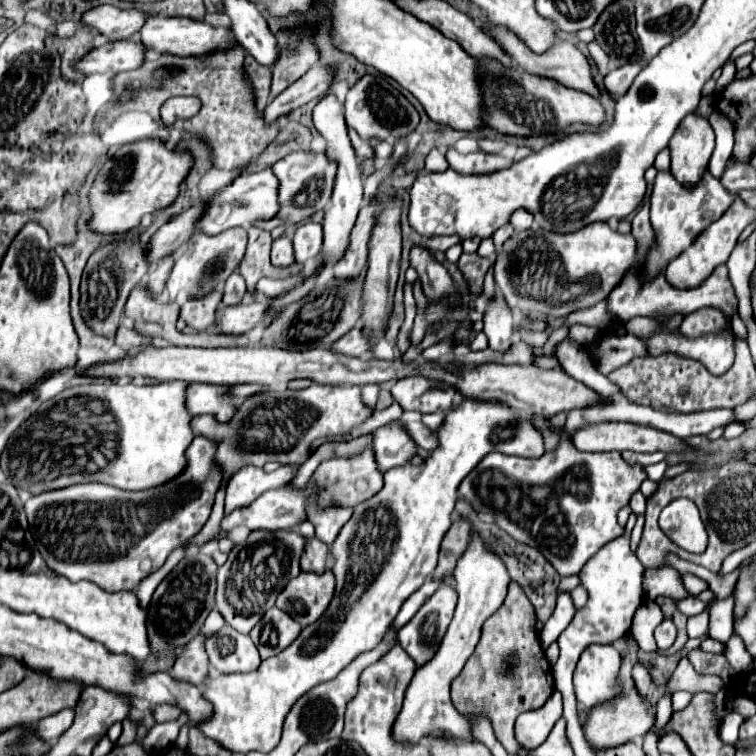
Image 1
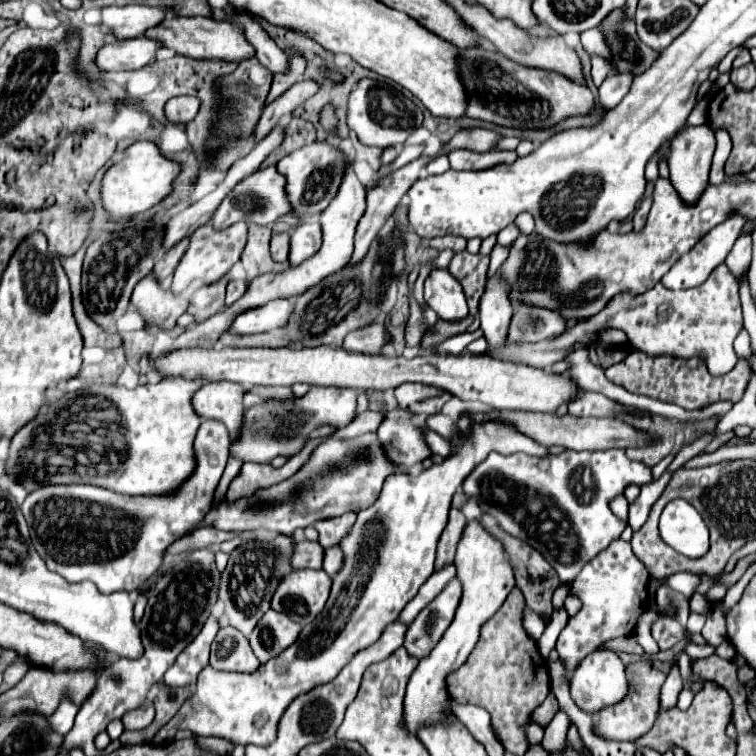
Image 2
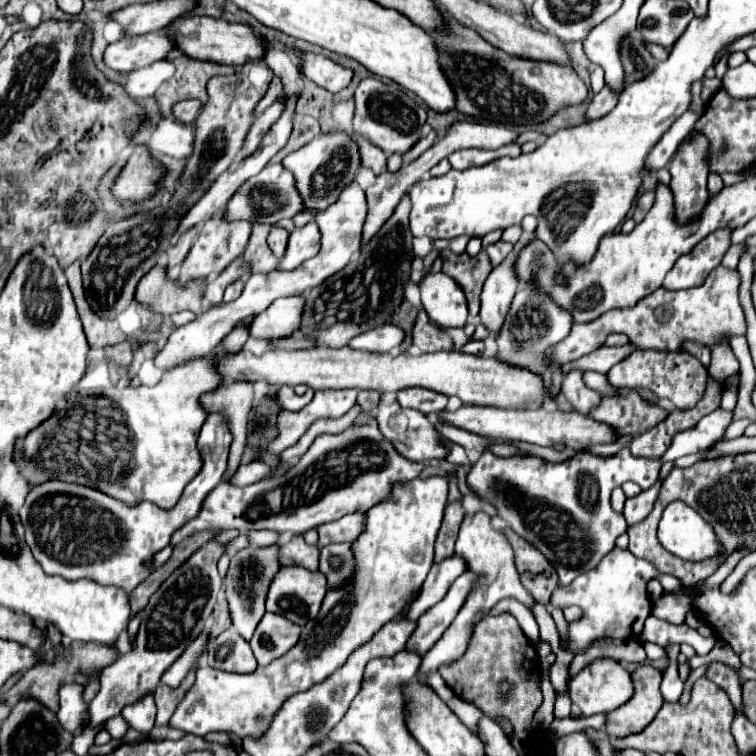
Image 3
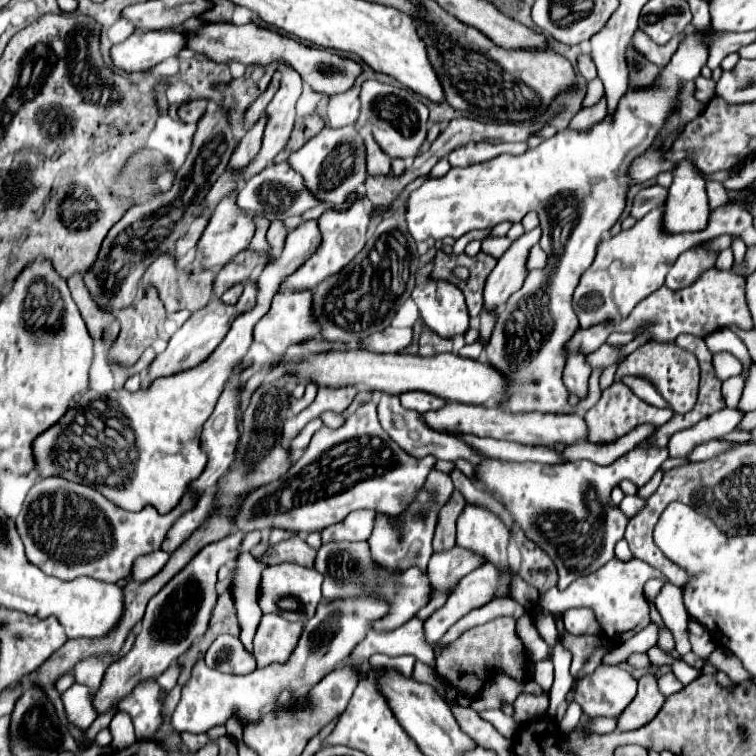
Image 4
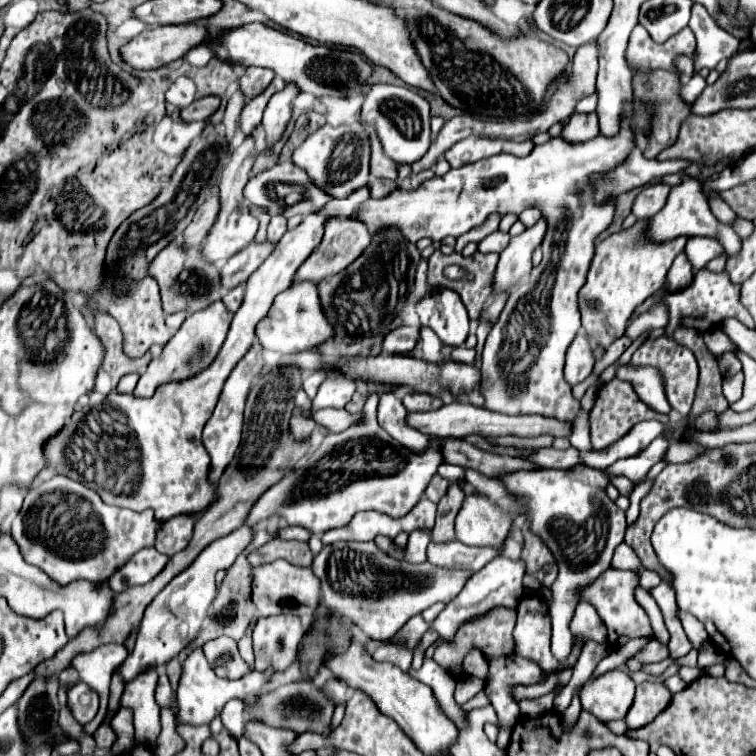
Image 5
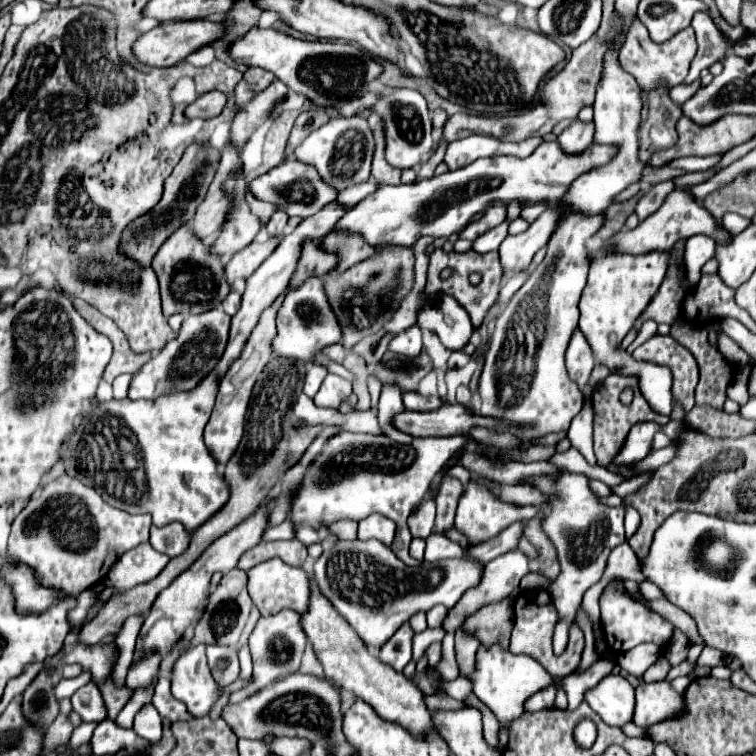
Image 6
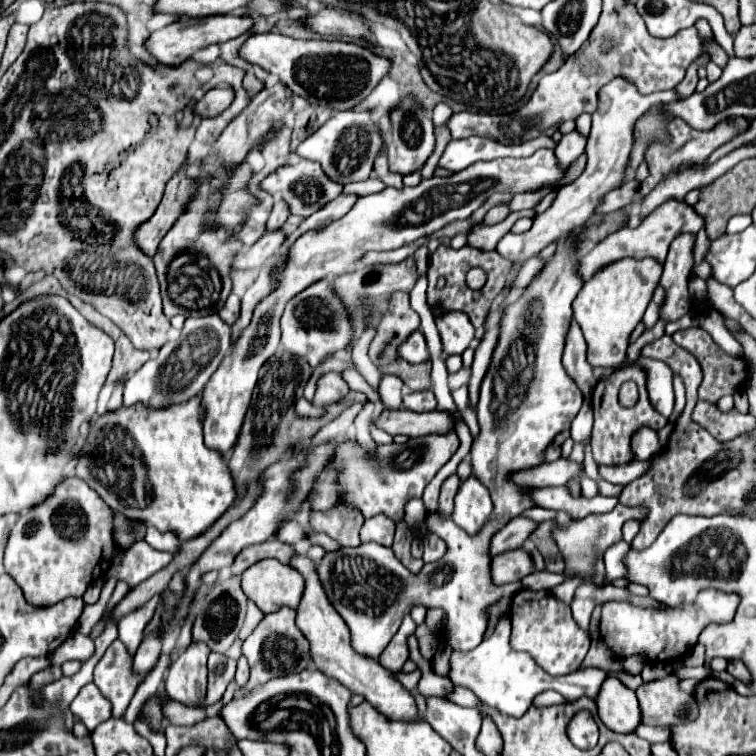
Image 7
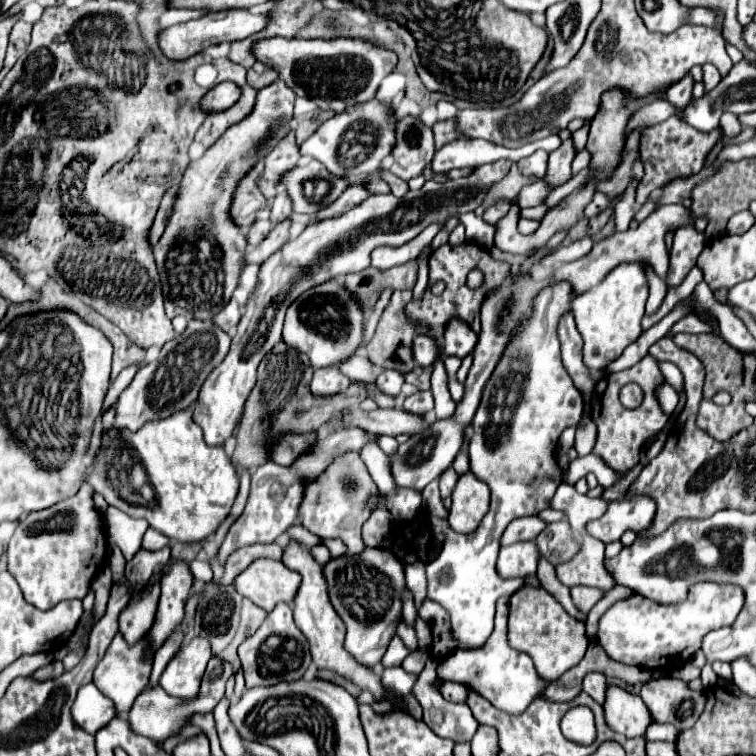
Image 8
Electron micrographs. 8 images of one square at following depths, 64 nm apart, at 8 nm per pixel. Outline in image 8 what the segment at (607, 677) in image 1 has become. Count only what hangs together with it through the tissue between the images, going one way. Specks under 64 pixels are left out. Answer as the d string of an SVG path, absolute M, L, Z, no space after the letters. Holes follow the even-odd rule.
M608 684L606 688L604 720L614 728L614 732L628 738L644 736L646 726L652 724L652 716L642 698L616 684Z

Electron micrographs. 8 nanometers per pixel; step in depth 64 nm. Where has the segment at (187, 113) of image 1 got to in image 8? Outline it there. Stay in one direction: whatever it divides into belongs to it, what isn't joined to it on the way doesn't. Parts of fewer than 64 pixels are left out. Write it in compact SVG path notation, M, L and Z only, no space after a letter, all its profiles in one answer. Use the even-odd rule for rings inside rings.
M222 82L210 88L202 98L202 108L206 108L206 114L214 114L220 110L230 108L240 98L240 88L232 82Z

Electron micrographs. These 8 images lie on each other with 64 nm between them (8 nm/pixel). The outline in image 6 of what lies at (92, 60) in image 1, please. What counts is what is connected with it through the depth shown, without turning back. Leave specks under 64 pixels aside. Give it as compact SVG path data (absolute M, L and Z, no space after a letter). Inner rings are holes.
M190 20L190 22L164 22L152 28L150 32L142 34L134 46L132 54L138 62L146 66L174 66L180 60L184 60L188 54L198 50L200 46L210 44L212 40L220 38L224 34L224 24L210 22L210 20Z

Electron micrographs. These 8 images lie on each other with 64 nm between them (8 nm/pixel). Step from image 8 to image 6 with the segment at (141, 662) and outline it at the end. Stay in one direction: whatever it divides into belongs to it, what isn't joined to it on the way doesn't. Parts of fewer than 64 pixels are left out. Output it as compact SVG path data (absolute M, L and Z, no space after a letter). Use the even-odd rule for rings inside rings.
M112 678L106 680L106 684L102 684L100 690L102 690L102 698L108 708L108 718L114 720L118 716L118 712L124 708L124 704L130 700L130 692L126 688L116 688L112 684Z

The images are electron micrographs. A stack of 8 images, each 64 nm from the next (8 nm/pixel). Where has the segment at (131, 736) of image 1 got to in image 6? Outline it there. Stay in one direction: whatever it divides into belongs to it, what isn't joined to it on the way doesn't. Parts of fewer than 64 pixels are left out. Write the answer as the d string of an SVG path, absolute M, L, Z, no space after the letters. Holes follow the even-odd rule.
M151 652L146 658L142 658L134 668L130 668L126 678L126 688L130 688L132 692L136 692L138 688L150 688L158 678L161 660L159 652ZM144 704L134 718L134 732L148 742L158 742L162 736L162 718L154 704Z

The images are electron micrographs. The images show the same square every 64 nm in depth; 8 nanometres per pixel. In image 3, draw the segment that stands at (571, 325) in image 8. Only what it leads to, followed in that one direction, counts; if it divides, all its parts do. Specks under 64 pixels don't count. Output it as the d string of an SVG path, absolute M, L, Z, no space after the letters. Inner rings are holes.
M582 370L568 372L562 382L562 392L578 414L588 414L602 402L602 396L582 382Z

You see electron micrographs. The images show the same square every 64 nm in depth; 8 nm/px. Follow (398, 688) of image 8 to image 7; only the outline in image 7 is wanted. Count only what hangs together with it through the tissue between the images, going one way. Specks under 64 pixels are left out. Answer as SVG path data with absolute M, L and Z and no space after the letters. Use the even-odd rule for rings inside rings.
M416 668L416 670L414 670L414 672L410 672L410 674L400 672L400 674L396 674L396 678L404 684L404 688L414 690L414 688L416 688L416 684L418 684L418 680L420 680L420 668Z

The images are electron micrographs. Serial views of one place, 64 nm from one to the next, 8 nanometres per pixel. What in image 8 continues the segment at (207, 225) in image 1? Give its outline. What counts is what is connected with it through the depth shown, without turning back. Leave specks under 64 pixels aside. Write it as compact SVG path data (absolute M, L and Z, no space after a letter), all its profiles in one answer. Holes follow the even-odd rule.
M318 160L306 166L296 166L280 178L280 186L288 192L294 212L316 214L334 202L350 182L340 176L332 176Z

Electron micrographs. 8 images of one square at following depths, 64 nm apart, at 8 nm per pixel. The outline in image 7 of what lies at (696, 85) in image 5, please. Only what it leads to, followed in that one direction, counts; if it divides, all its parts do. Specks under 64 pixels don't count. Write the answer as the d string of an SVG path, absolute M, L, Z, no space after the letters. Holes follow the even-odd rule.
M616 76L614 80L610 80L610 84L606 84L600 94L598 94L598 110L592 114L592 130L588 136L588 144L586 144L586 156L588 156L588 164L584 168L584 172L570 184L566 184L554 204L538 214L534 218L534 224L528 232L524 234L512 234L508 232L500 242L498 242L498 254L504 256L506 260L510 260L512 264L524 264L526 260L534 258L542 248L546 248L548 244L552 244L554 240L560 240L564 234L568 234L570 230L584 226L586 220L590 216L594 216L596 208L600 206L602 198L620 188L624 184L624 172L626 172L626 164L630 160L630 152L632 152L632 144L634 144L634 124L636 120L654 104L664 102L678 102L680 96L676 90L666 90L666 92L654 92L648 96L642 96L638 92L638 88L634 88L634 84L630 84L624 76Z

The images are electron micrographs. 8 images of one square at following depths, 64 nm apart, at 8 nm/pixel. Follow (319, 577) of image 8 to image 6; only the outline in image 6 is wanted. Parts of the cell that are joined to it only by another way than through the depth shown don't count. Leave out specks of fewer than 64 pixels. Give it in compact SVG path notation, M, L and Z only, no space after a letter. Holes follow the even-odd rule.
M312 580L310 608L302 616L302 626L306 636L314 644L316 656L322 662L326 676L330 676L334 684L338 684L340 688L352 690L358 698L368 702L384 720L390 720L400 724L402 728L408 728L412 736L418 736L424 740L426 736L438 732L434 728L432 712L424 702L426 694L418 688L418 684L406 678L402 672L380 662L374 654L370 654L370 648L366 648L362 640L358 640L358 634L354 632L354 628L350 628L350 624L346 624L346 620L334 610L334 606L318 592L318 586L314 584L314 580Z

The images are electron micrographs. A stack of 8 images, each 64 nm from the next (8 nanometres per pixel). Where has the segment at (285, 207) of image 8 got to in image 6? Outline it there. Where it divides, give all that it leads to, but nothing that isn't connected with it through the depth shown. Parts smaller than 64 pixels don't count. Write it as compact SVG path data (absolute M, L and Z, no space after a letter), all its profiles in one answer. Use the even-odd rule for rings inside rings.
M282 210L274 212L274 214L272 214L272 218L270 218L270 222L266 224L266 230L268 230L268 234L270 234L270 236L274 236L274 238L280 238L280 236L284 234L286 222L288 222L288 216L286 216L286 212L282 212Z

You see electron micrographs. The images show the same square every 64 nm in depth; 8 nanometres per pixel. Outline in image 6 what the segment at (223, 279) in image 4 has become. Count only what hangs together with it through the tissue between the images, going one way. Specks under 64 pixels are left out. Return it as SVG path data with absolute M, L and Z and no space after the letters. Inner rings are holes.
M261 228L256 238L246 246L242 252L236 252L232 256L232 260L226 264L224 272L226 272L226 280L232 286L236 278L248 278L278 246L278 240L274 237L266 236L264 228Z

